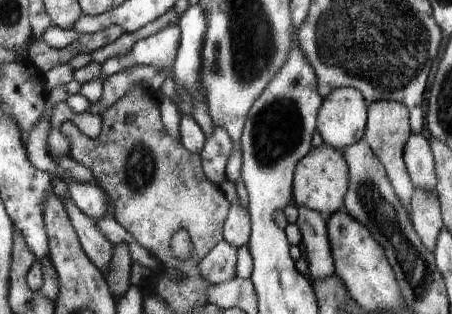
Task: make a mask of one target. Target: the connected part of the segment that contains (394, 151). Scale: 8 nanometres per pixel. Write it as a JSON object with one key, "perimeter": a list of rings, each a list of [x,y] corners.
{"perimeter":[[[380,100],[368,105],[367,132],[363,140],[369,145],[373,154],[383,163],[388,179],[399,197],[402,207],[410,214],[410,202],[414,193],[414,184],[406,169],[404,146],[412,133],[408,108],[400,102]]]}

